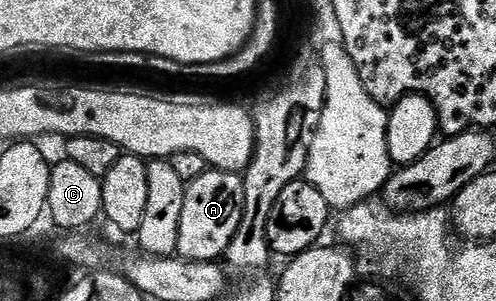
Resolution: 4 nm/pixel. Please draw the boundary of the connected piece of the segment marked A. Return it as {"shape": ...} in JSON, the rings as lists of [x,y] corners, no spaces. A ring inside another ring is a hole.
{"shape":[[[207,168],[199,180],[188,183],[183,200],[183,216],[179,216],[177,254],[187,262],[217,262],[224,259],[231,236],[243,220],[245,179],[241,174]]]}

